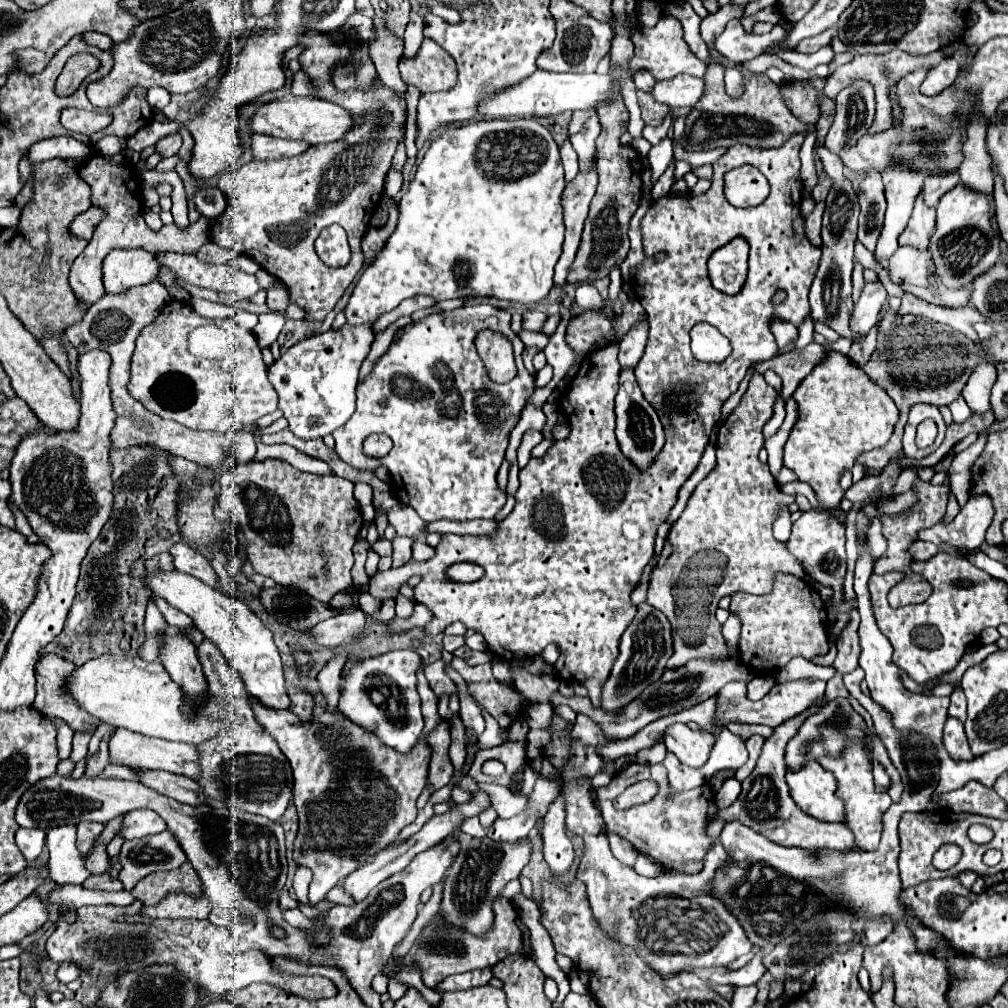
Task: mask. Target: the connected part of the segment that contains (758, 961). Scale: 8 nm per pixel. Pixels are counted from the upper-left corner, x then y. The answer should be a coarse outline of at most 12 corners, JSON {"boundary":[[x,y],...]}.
{"boundary":[[762,952],[740,970],[716,970],[712,984],[750,986],[766,972]]}

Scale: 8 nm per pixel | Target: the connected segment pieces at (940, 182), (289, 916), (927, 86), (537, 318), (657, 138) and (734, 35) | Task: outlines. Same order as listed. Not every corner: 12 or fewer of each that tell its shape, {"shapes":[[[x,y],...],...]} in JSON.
{"shapes":[[[958,172],[926,176],[922,198],[928,208],[958,184]],[[298,908],[282,910],[282,918],[296,928],[310,928],[314,920]],[[944,58],[928,70],[920,92],[936,96],[958,74],[958,62]],[[526,310],[522,314],[526,330],[544,328],[546,314],[540,310]],[[669,112],[658,127],[645,125],[643,137],[653,146],[661,142],[672,124]],[[730,20],[716,38],[716,50],[732,62],[762,54],[784,38],[780,24],[768,34],[746,32]]]}

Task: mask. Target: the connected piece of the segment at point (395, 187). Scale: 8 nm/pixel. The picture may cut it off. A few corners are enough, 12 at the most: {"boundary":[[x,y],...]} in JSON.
{"boundary":[[390,170],[386,178],[388,198],[396,196],[402,186],[402,174]]}

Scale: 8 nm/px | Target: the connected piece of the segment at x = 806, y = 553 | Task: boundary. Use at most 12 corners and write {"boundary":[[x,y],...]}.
{"boundary":[[804,512],[786,542],[804,572],[842,604],[846,528]]}

